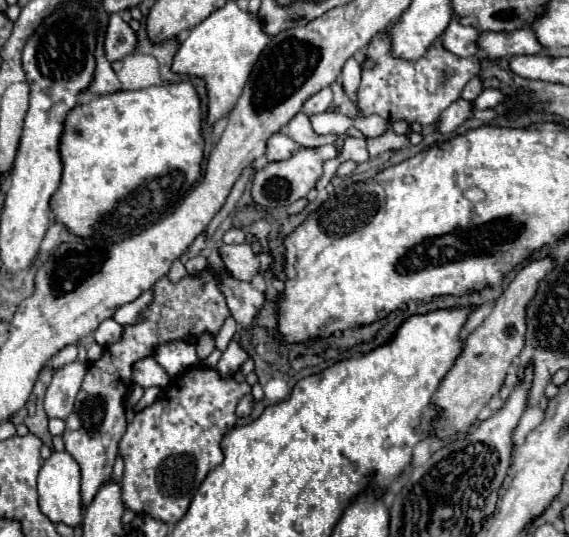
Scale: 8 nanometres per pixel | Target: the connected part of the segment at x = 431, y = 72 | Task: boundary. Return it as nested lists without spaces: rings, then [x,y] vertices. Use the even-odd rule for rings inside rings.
[[[378,36],[368,44],[366,58],[374,64],[370,70],[362,70],[362,76],[368,78],[368,90],[364,88],[362,92],[368,92],[368,100],[358,100],[358,106],[364,116],[378,114],[386,118],[388,122],[394,120],[408,120],[420,122],[422,126],[432,126],[438,122],[442,110],[446,110],[454,100],[460,98],[462,88],[466,82],[478,74],[480,62],[478,56],[470,58],[460,58],[448,50],[442,48],[442,38],[438,38],[428,52],[416,60],[400,60],[390,54],[390,42],[386,36]]]

